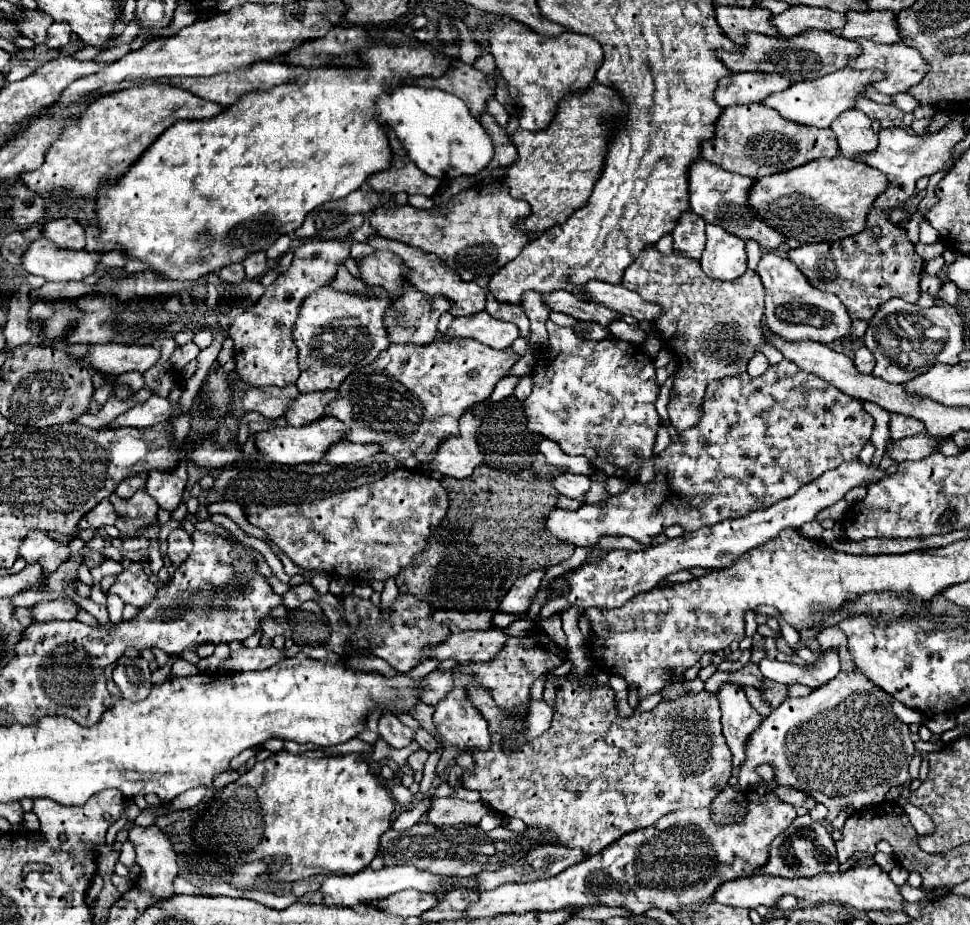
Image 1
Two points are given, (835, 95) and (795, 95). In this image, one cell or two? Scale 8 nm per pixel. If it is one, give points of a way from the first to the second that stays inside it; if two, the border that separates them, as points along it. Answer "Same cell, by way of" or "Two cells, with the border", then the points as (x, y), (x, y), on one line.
Same cell, by way of (815, 93)

